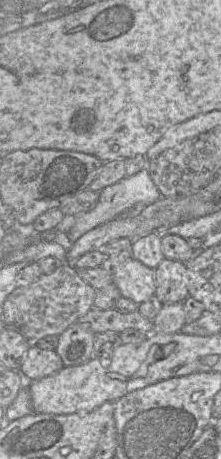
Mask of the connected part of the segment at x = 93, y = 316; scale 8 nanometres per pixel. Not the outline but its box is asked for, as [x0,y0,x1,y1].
[79,309,153,333]

